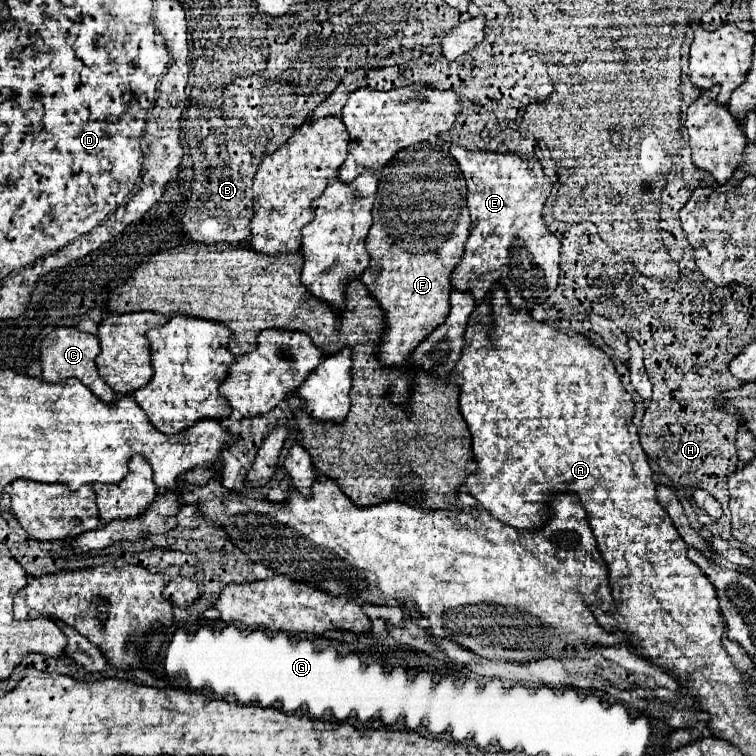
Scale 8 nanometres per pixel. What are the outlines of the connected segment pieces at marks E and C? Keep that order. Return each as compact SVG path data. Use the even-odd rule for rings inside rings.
M455 142L449 144L451 156L457 160L465 180L467 180L467 208L471 212L471 228L469 238L465 244L463 258L459 266L455 266L451 282L457 290L467 290L473 294L477 302L483 302L489 298L489 290L495 282L501 282L507 290L507 298L513 308L527 308L533 310L533 306L543 304L545 298L555 290L557 278L559 278L559 240L549 230L549 226L543 220L543 206L551 194L553 184L549 182L549 176L543 172L541 162L535 156L523 158L517 152L491 152L491 150L479 150L471 152Z
M57 326L53 328L45 340L41 342L41 376L45 382L61 382L65 378L77 378L81 380L95 396L99 396L103 402L115 400L115 392L99 378L97 368L95 368L95 356L99 354L99 340L93 334L79 332L77 328L67 328L67 326Z

